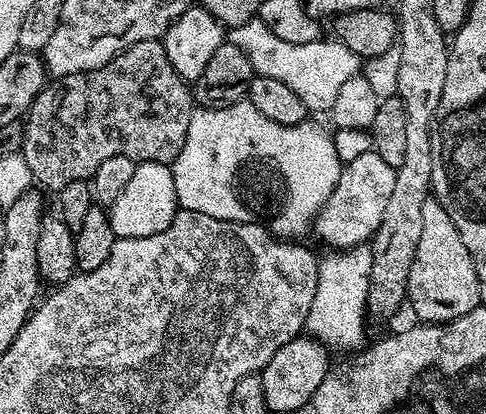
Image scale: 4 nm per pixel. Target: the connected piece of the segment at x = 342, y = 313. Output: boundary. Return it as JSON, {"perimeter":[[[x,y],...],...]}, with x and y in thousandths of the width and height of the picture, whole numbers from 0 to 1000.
{"perimeter":[[[751,594],[693,604],[658,630],[652,643],[652,698],[648,729],[628,771],[628,792],[642,819],[654,821],[679,845],[726,841],[735,845],[753,829],[751,763],[759,710],[765,606]]]}

